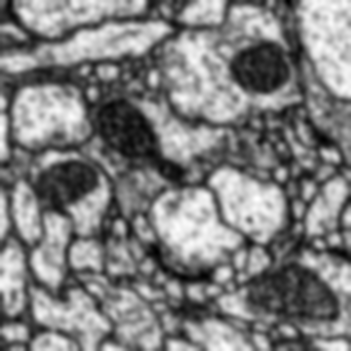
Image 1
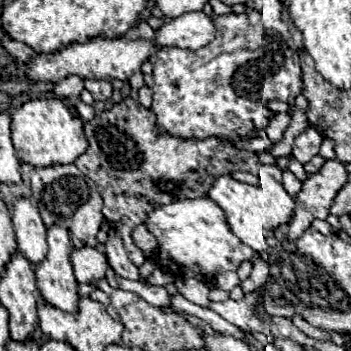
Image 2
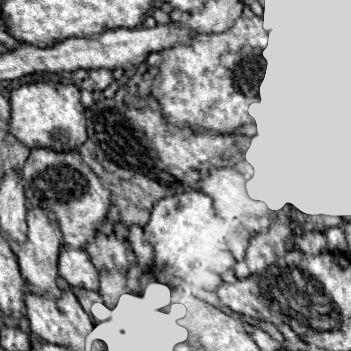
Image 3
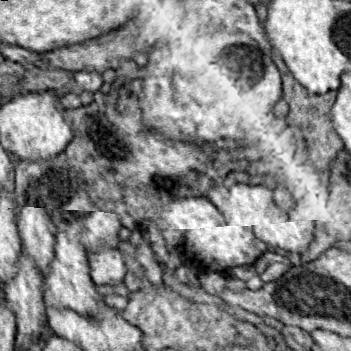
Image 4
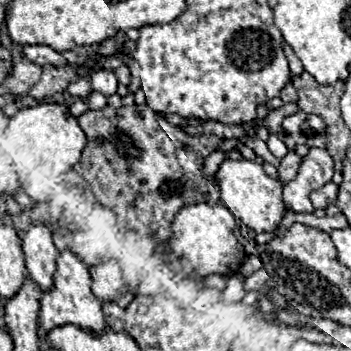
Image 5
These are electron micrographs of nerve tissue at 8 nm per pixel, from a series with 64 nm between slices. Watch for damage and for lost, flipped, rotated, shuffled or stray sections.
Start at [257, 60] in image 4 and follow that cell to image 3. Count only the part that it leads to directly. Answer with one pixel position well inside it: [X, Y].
[230, 80]

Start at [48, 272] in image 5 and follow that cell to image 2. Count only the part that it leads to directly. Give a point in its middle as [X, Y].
[31, 231]

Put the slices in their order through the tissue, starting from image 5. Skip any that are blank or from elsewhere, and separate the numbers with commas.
5, 4, 2, 1, 3

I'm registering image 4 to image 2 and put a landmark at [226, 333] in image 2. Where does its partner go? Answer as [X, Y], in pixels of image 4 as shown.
[248, 322]

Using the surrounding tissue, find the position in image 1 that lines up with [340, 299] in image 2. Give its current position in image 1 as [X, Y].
[333, 309]

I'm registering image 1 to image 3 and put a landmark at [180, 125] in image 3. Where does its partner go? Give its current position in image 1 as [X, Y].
[186, 112]

